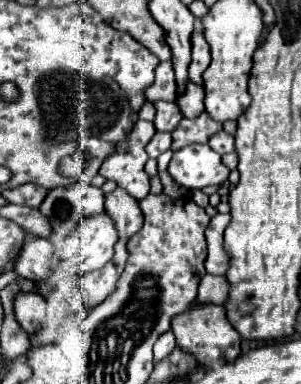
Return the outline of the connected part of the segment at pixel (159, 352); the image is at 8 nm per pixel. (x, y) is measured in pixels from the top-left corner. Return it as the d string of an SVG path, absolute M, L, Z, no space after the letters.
M169 330L169 332L161 334L159 340L155 342L155 346L153 346L153 358L155 358L155 360L165 358L173 348L175 348L175 336L173 336L173 332Z

